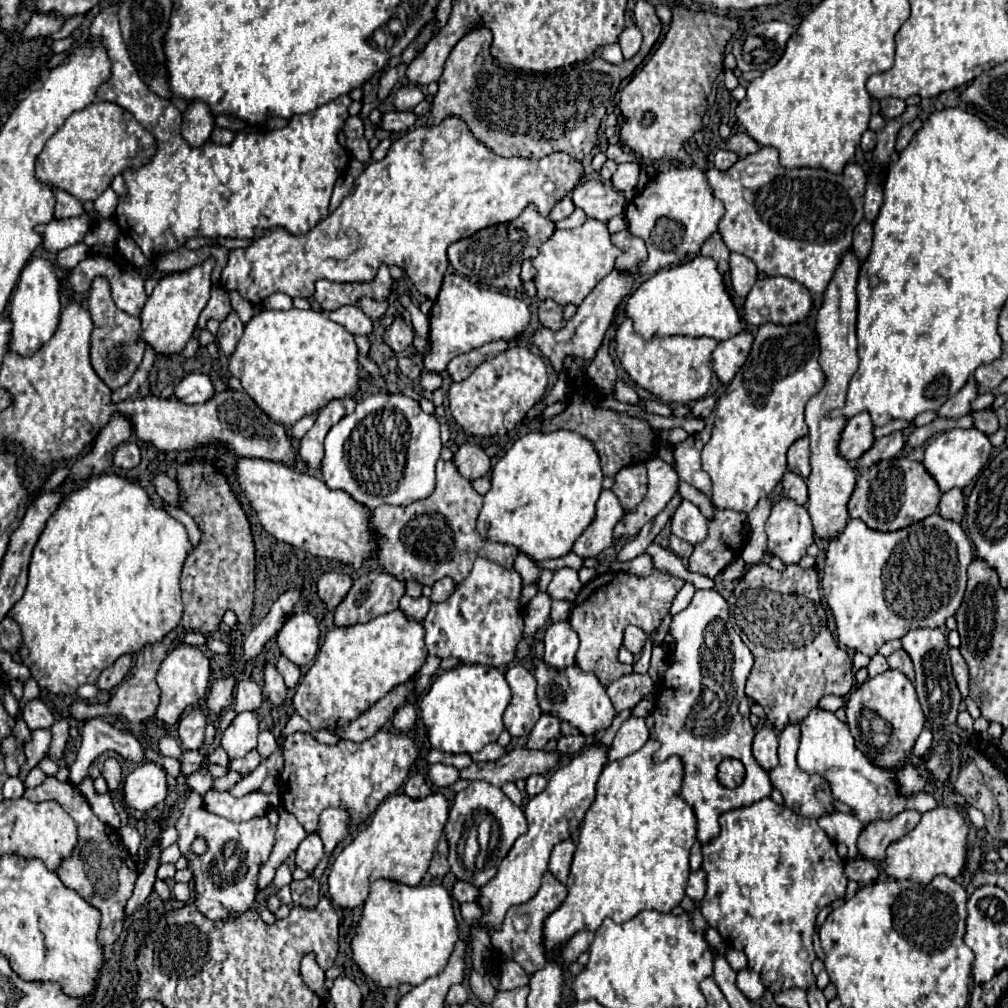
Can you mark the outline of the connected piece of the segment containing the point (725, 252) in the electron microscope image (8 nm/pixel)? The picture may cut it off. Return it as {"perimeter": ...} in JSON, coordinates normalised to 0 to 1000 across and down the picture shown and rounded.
{"perimeter":[[[712,230],[706,232],[706,236],[702,236],[702,238],[696,242],[694,252],[696,252],[696,254],[702,254],[702,256],[706,256],[706,258],[710,258],[714,272],[722,270],[722,254],[724,254],[724,248],[718,244],[716,234],[714,234]]]}

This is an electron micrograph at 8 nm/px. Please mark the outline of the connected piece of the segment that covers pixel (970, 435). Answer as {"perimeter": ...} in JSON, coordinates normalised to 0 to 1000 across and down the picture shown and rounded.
{"perimeter":[[[944,425],[937,431],[925,435],[919,440],[917,446],[917,462],[925,470],[925,474],[931,478],[935,488],[940,488],[944,482],[956,484],[962,480],[962,476],[976,464],[984,450],[984,440],[980,437],[980,431],[976,431],[970,425]]]}

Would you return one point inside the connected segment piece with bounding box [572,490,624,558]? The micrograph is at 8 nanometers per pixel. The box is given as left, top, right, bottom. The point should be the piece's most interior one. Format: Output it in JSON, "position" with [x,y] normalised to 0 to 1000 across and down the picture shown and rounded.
{"position":[593,532]}

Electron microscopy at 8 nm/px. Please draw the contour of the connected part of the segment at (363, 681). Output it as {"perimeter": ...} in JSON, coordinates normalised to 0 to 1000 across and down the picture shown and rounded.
{"perimeter":[[[397,605],[379,609],[365,619],[327,623],[312,659],[294,683],[292,702],[312,724],[339,722],[371,700],[389,681],[413,671],[423,651],[419,619],[403,615]]]}

